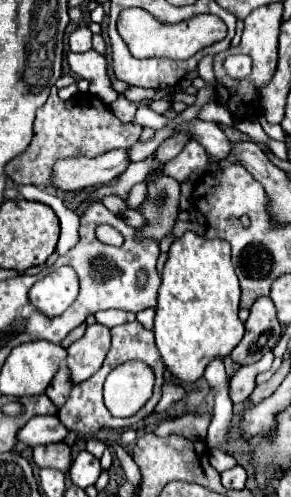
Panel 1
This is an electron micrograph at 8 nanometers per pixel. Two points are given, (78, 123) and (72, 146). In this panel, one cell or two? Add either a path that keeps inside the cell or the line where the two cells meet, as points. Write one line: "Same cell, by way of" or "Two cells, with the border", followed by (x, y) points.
Same cell, by way of (78, 135)

